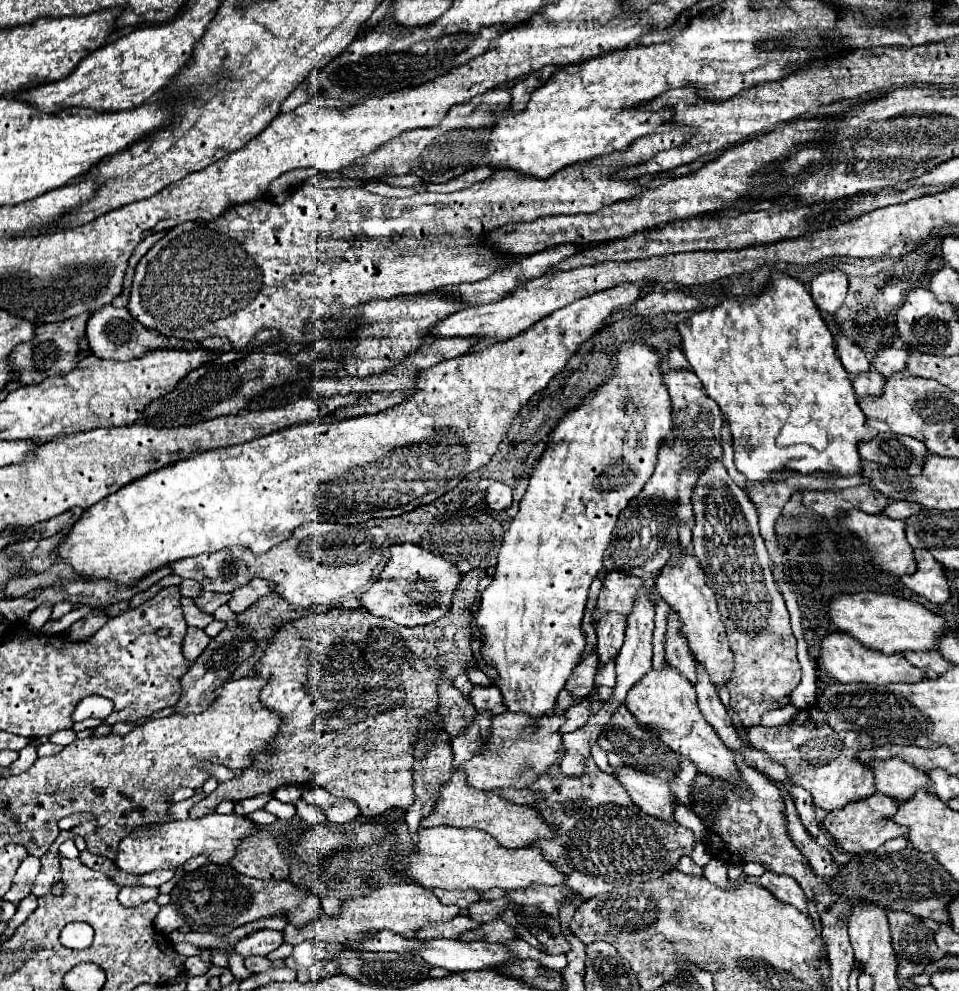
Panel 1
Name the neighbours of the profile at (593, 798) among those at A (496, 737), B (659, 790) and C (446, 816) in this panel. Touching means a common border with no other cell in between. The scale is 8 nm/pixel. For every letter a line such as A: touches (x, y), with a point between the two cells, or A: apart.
A: touches (544, 773)
B: touches (638, 806)
C: touches (549, 823)

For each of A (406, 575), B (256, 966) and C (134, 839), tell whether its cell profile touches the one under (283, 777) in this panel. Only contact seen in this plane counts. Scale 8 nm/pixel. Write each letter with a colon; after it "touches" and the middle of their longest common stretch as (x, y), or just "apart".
A: touches (421, 624)
B: apart
C: touches (201, 816)

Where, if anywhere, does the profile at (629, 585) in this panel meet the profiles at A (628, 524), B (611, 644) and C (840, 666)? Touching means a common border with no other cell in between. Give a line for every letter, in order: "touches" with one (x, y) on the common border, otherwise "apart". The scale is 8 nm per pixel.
A: touches (625, 572)
B: touches (611, 613)
C: apart

